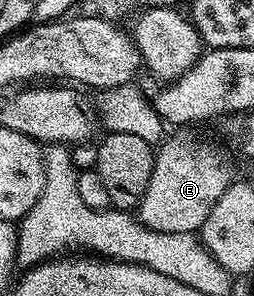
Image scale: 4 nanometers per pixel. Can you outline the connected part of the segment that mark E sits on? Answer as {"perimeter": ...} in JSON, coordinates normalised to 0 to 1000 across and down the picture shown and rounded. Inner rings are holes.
{"perimeter":[[[650,463],[610,524],[591,622],[575,622],[575,649],[543,699],[551,750],[575,770],[606,770],[606,784],[772,791],[811,730],[827,730],[827,703],[858,689],[874,649],[913,625],[921,591],[909,568],[843,497],[768,480],[756,466]]]}

